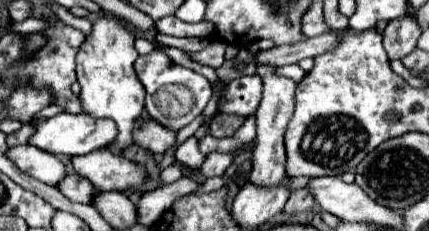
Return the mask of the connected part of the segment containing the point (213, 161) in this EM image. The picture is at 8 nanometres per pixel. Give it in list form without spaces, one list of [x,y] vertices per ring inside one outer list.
[[[210,153],[206,155],[204,163],[200,169],[192,169],[180,161],[174,161],[174,165],[182,165],[182,173],[184,177],[190,177],[190,175],[202,175],[204,179],[210,179],[210,177],[218,177],[218,175],[224,175],[226,169],[230,167],[230,163],[234,161],[234,153],[230,155],[224,155],[224,153]]]

